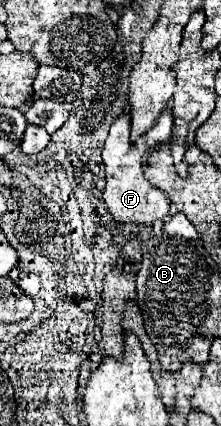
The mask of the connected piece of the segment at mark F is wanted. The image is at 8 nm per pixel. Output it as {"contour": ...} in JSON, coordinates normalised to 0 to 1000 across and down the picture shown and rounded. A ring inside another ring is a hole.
{"contour":[[[751,254],[724,268],[724,282],[706,282],[706,291],[688,296],[688,305],[670,305],[615,338],[597,338],[579,329],[588,319],[588,282],[579,272],[543,268],[498,300],[489,329],[471,333],[471,352],[462,352],[462,376],[480,390],[480,441],[471,441],[471,479],[489,488],[489,498],[507,502],[507,512],[525,521],[561,521],[561,526],[661,526],[688,531],[697,521],[751,521],[760,516],[760,493],[769,493],[769,469],[751,465],[742,451],[724,451],[715,441],[679,437],[679,427],[661,427],[652,408],[643,408],[643,371],[661,357],[697,352],[724,338],[751,338],[769,329],[778,315],[778,268],[769,254]]]}

